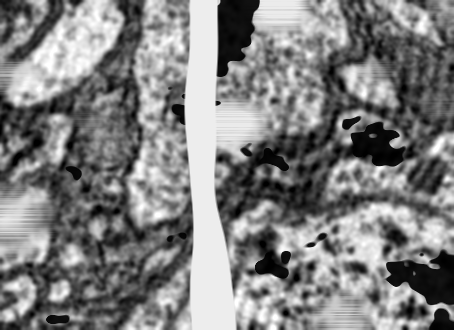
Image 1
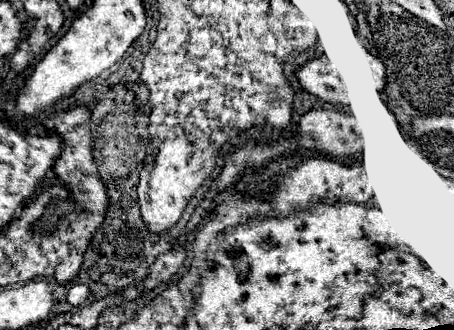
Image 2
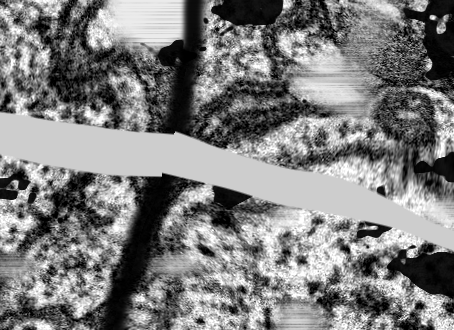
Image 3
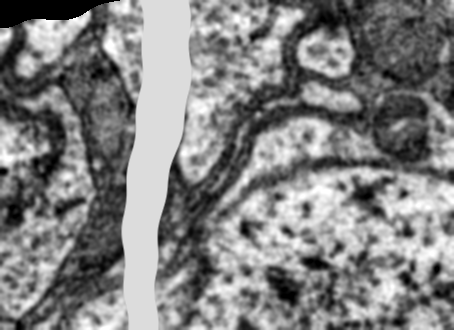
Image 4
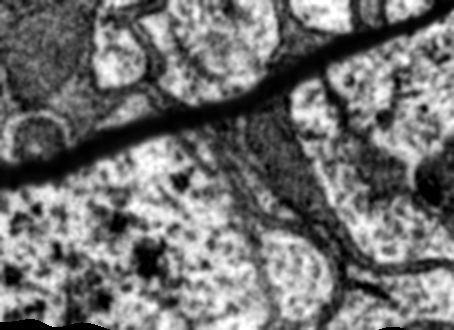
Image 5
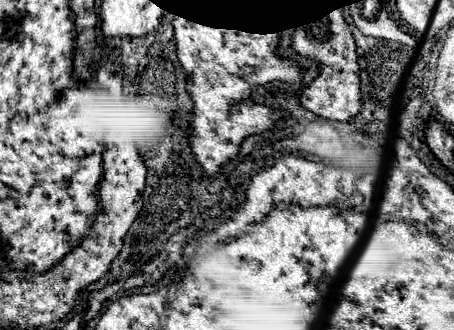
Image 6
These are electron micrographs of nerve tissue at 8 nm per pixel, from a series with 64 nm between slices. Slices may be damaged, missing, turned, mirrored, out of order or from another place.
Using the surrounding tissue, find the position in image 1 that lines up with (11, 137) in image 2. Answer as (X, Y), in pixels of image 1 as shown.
(0, 123)

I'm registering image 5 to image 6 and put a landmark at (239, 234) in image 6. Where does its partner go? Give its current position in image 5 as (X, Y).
(196, 152)

